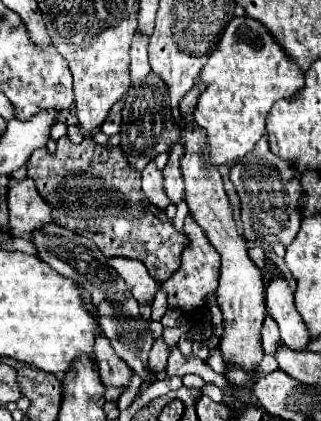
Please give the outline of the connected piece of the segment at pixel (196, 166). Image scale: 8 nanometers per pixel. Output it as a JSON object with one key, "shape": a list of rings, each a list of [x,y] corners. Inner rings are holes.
{"shape":[[[199,81],[179,103],[181,121],[183,121],[181,145],[185,149],[179,163],[181,163],[183,181],[185,181],[185,201],[189,207],[189,215],[195,219],[195,223],[207,235],[209,243],[221,255],[221,277],[219,277],[219,287],[217,287],[217,303],[225,317],[225,333],[221,339],[221,351],[223,351],[223,359],[233,363],[233,367],[225,373],[225,377],[233,381],[239,389],[253,389],[253,385],[249,383],[249,371],[255,369],[255,365],[263,359],[263,351],[259,351],[259,335],[261,335],[263,319],[267,315],[263,307],[263,273],[251,261],[247,253],[247,241],[239,235],[235,227],[231,203],[223,189],[223,179],[219,175],[219,169],[207,167],[207,161],[205,161],[207,135],[193,119],[195,103],[203,89],[205,85]]]}

